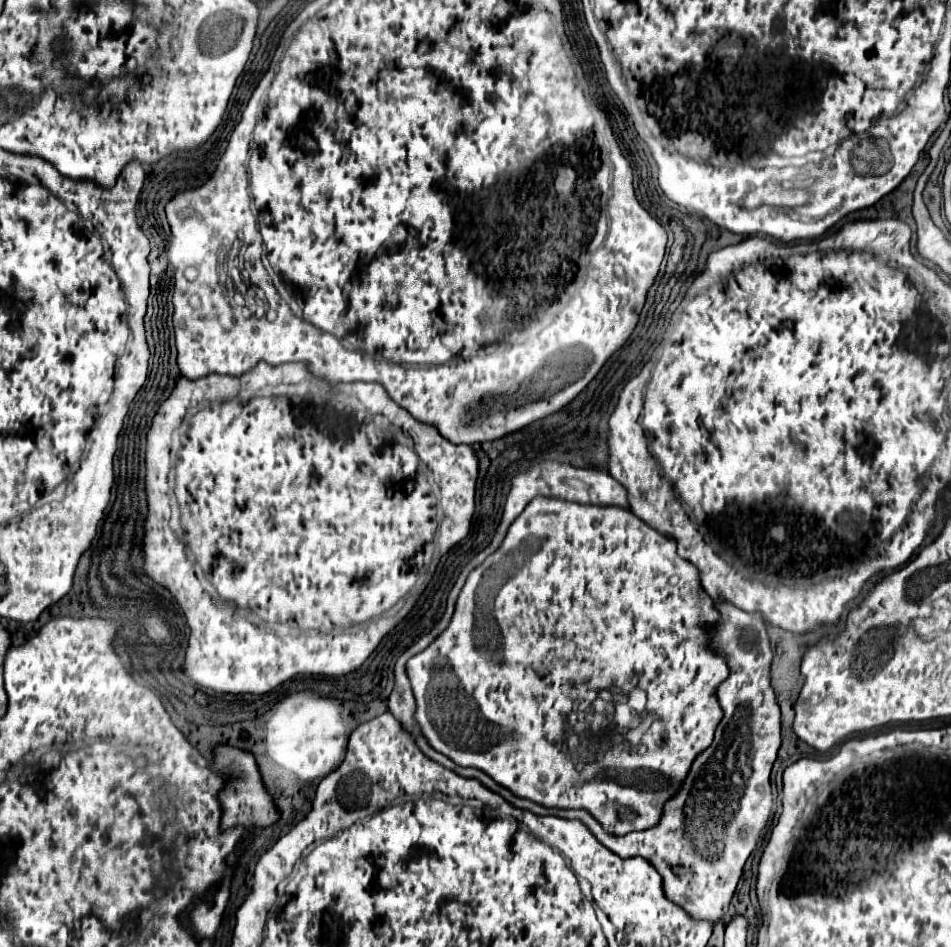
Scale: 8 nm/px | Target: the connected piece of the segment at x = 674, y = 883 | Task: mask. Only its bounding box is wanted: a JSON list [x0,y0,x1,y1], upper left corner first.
[554,601,782,925]

